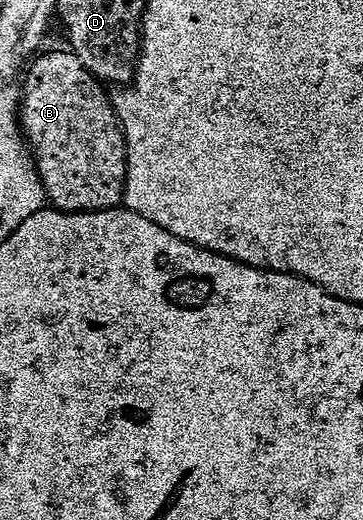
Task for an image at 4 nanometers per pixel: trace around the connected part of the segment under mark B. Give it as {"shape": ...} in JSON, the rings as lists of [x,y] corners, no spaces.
{"shape":[[[71,51],[41,52],[27,66],[27,73],[24,93],[22,89],[18,101],[18,120],[34,154],[34,164],[40,172],[47,200],[61,213],[97,213],[103,209],[117,208],[126,197],[128,144],[109,90],[97,86],[95,75]]]}

